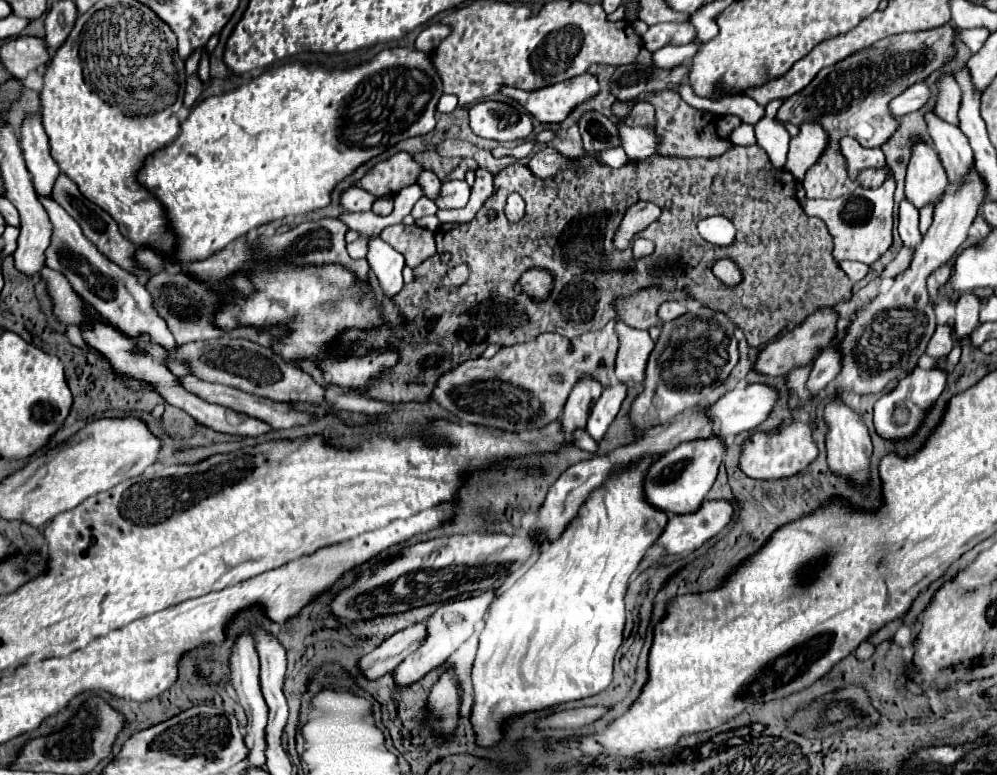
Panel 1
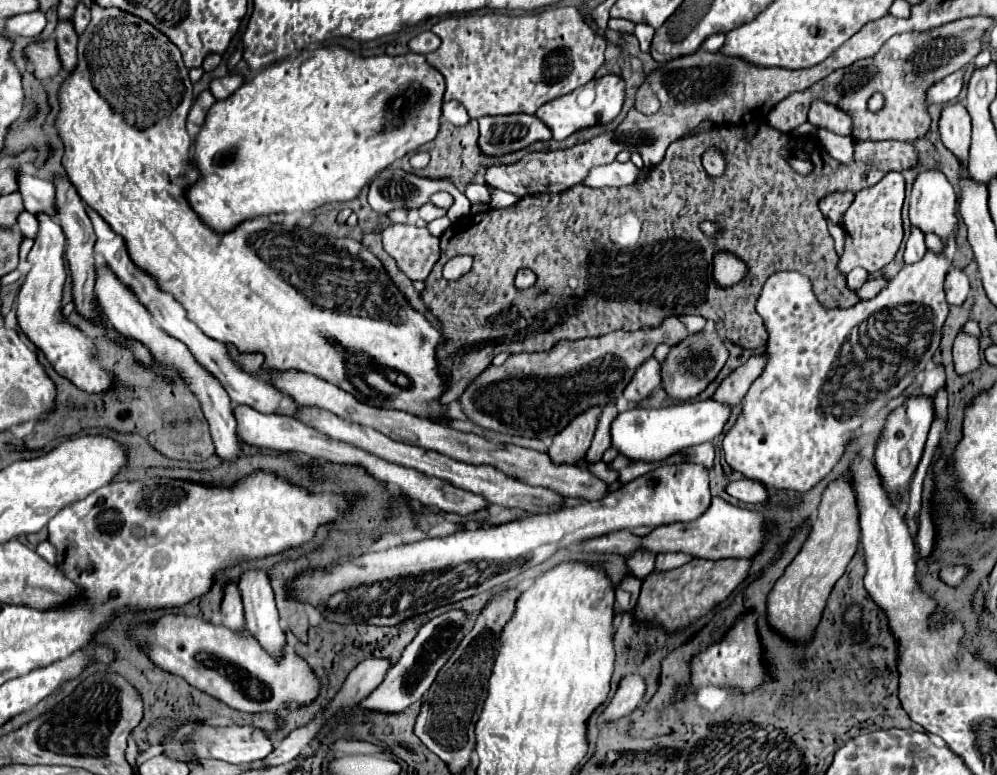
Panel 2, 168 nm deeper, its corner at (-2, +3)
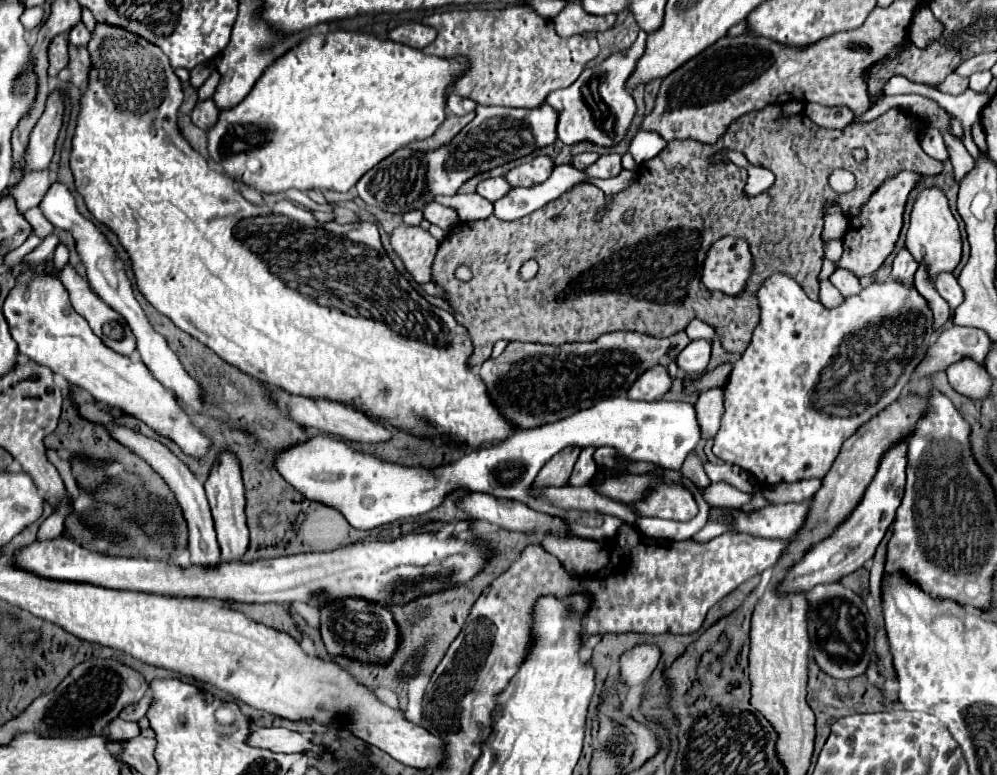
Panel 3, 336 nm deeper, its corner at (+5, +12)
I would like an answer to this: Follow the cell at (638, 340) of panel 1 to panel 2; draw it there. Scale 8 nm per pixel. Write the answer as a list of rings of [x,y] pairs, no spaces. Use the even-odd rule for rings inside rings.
[[[650,357],[634,371],[630,383],[624,389],[624,397],[630,401],[630,405],[634,405],[646,399],[658,385],[660,385],[660,363],[654,357]]]

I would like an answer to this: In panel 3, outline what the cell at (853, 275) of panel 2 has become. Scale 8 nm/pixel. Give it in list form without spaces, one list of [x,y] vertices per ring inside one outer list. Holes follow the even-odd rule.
[[[839,268],[839,270],[835,270],[835,272],[833,272],[831,282],[833,282],[833,286],[841,292],[841,296],[843,296],[843,298],[849,298],[849,296],[853,296],[853,294],[859,294],[859,292],[861,292],[859,278],[857,278],[857,276],[853,276],[853,274],[849,274],[849,270],[843,270],[843,268]]]

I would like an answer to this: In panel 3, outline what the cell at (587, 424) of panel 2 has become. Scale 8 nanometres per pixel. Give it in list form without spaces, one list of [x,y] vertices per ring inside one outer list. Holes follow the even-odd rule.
[[[569,448],[569,450],[563,450],[561,454],[555,454],[555,458],[551,458],[543,468],[541,472],[537,474],[533,486],[535,490],[543,490],[547,486],[563,486],[567,484],[569,476],[571,476],[571,470],[579,458],[579,452],[577,448]]]

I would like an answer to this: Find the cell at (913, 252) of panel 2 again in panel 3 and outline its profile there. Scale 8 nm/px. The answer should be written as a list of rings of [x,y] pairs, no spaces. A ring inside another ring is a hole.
[[[903,248],[893,262],[893,270],[891,270],[891,278],[903,286],[913,286],[913,276],[917,272],[917,262],[913,262],[913,256],[909,254],[907,248]]]

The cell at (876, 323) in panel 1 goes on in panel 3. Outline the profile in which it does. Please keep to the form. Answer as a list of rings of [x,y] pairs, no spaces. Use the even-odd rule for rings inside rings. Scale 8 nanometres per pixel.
[[[773,274],[771,278],[767,278],[763,282],[761,290],[757,292],[757,298],[759,298],[759,308],[761,308],[761,322],[753,334],[749,348],[743,352],[741,360],[735,364],[733,374],[725,386],[725,394],[723,394],[725,412],[721,418],[721,428],[715,436],[713,454],[719,460],[723,460],[725,464],[735,464],[741,470],[745,470],[759,488],[771,488],[781,482],[791,484],[791,482],[799,482],[805,478],[823,478],[829,472],[829,468],[833,466],[833,462],[841,450],[841,444],[851,434],[855,434],[857,426],[863,426],[863,422],[867,422],[873,414],[881,412],[885,406],[889,406],[889,402],[895,402],[899,398],[901,390],[909,384],[913,370],[925,358],[929,342],[931,342],[931,334],[933,334],[931,310],[929,310],[925,298],[915,288],[905,288],[893,280],[883,282],[883,284],[875,282],[873,286],[861,290],[859,294],[843,300],[837,308],[827,310],[819,302],[809,300],[807,294],[801,290],[801,286],[797,286],[797,282],[793,282],[793,278],[787,278],[785,274]]]

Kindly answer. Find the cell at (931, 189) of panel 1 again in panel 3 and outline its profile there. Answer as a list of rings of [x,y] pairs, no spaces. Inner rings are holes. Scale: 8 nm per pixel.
[[[929,188],[919,194],[919,198],[913,206],[913,212],[911,212],[911,226],[907,232],[905,246],[917,264],[927,266],[927,276],[931,282],[935,282],[935,278],[941,272],[953,272],[955,266],[959,264],[959,260],[961,260],[959,224],[953,218],[947,198],[941,192],[941,188]]]

